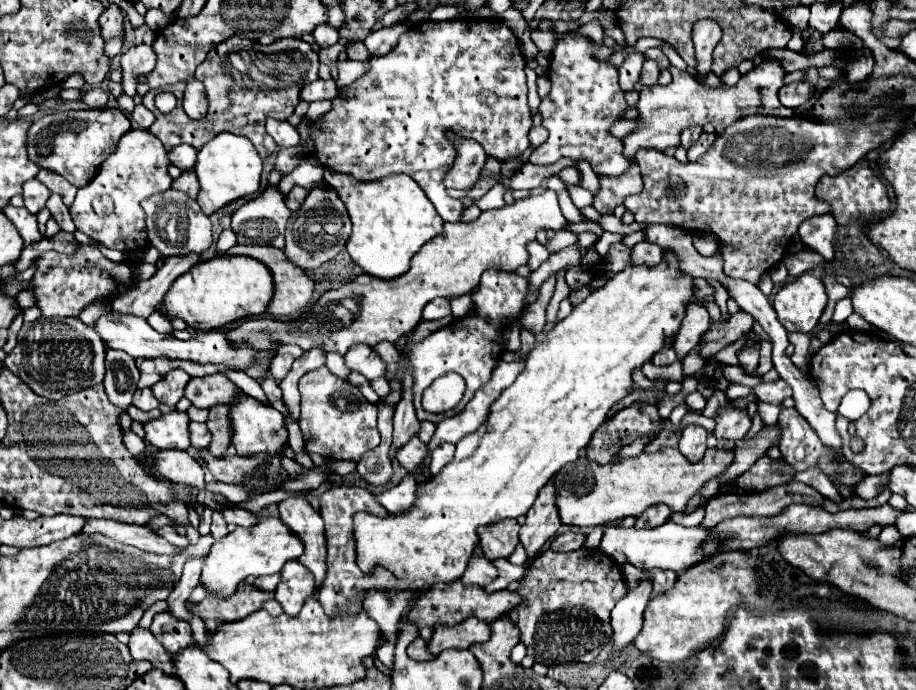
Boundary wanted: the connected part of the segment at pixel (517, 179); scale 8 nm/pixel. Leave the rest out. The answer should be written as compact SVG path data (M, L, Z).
M563 158L563 160L559 160L555 164L549 164L549 166L537 166L537 164L527 162L525 166L521 166L515 172L515 176L511 178L509 188L511 190L531 190L531 188L537 188L537 186L541 186L543 178L559 174L559 170L563 170L565 166L575 166L575 162L569 160L569 158Z

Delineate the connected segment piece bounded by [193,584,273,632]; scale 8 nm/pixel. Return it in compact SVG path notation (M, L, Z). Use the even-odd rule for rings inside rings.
M241 584L237 592L227 600L215 600L213 596L207 596L199 606L193 608L193 614L197 614L205 622L207 630L213 632L221 622L235 622L259 610L269 598L273 598L273 594L257 588L243 588Z

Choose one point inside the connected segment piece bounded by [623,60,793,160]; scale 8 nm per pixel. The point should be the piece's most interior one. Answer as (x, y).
(664, 111)

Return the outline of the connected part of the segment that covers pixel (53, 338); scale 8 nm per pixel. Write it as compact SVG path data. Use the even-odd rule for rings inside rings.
M79 318L47 320L23 324L17 336L17 346L3 360L5 368L15 372L35 394L59 400L79 388L89 388L103 382L105 376L105 344L95 330L83 324Z

